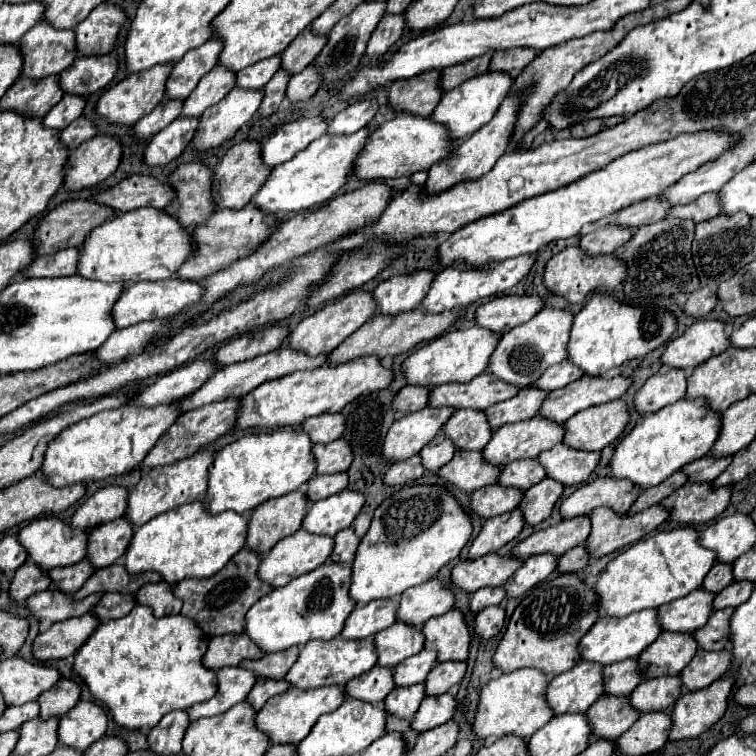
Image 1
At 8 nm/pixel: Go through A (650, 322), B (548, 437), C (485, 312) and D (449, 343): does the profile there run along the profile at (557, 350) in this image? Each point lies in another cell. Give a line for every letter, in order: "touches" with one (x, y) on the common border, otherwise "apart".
A: touches (569, 337)
B: apart
C: touches (522, 323)
D: touches (492, 353)

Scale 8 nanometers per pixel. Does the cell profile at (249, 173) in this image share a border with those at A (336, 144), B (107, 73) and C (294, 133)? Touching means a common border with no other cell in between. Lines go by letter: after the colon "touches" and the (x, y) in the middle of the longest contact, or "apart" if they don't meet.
A: touches (261, 186)
B: apart
C: touches (261, 157)

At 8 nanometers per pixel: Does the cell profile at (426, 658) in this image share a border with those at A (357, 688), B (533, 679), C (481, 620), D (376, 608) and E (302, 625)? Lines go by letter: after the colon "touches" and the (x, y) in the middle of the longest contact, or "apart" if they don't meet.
A: touches (392, 678)
B: apart
C: apart
D: apart
E: apart

